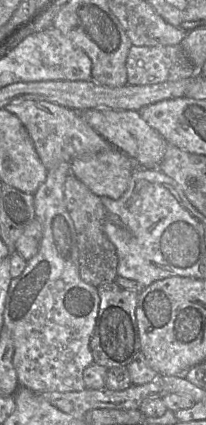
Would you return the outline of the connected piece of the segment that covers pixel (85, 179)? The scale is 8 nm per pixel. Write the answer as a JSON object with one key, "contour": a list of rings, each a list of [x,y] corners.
{"contour":[[[113,147],[92,157],[80,157],[70,163],[70,172],[99,197],[117,200],[129,187],[135,162]]]}

